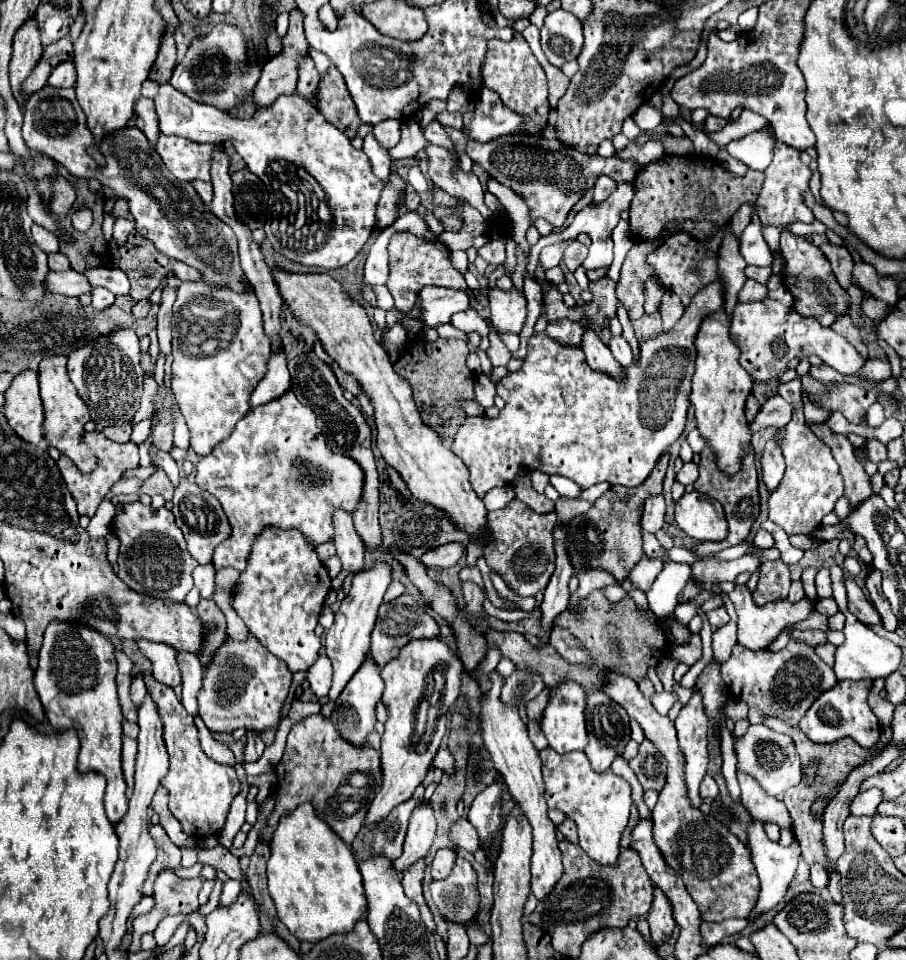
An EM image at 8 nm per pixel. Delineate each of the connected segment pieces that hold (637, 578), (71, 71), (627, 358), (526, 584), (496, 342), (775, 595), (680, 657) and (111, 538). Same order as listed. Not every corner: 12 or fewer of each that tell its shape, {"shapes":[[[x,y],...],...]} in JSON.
{"shapes":[[[645,555],[629,573],[637,589],[647,593],[663,563]],[[63,61],[51,71],[47,83],[57,89],[75,85],[73,61]],[[623,335],[611,337],[613,357],[623,367],[631,363],[631,347]],[[489,513],[487,565],[519,595],[555,569],[555,513]],[[489,319],[489,341],[487,357],[493,367],[507,365],[511,359],[509,349],[495,333]],[[781,559],[763,561],[755,603],[785,599],[789,567]],[[691,635],[687,645],[679,645],[673,657],[685,665],[701,659],[701,637]],[[107,533],[107,559],[113,565],[119,553],[119,539]]]}

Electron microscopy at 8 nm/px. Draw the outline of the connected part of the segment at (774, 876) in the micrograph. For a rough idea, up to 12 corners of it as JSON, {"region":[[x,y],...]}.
{"region":[[751,819],[747,843],[761,879],[749,915],[775,909],[799,861],[797,841],[773,843],[763,823]]}

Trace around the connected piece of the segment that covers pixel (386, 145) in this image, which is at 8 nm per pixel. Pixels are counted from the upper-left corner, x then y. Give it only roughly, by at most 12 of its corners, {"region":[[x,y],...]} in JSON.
{"region":[[383,121],[373,135],[383,149],[399,143],[401,121]]}

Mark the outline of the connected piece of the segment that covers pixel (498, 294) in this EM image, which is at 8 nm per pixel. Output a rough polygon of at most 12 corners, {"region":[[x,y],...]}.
{"region":[[489,289],[499,333],[521,333],[527,317],[523,289]]}

